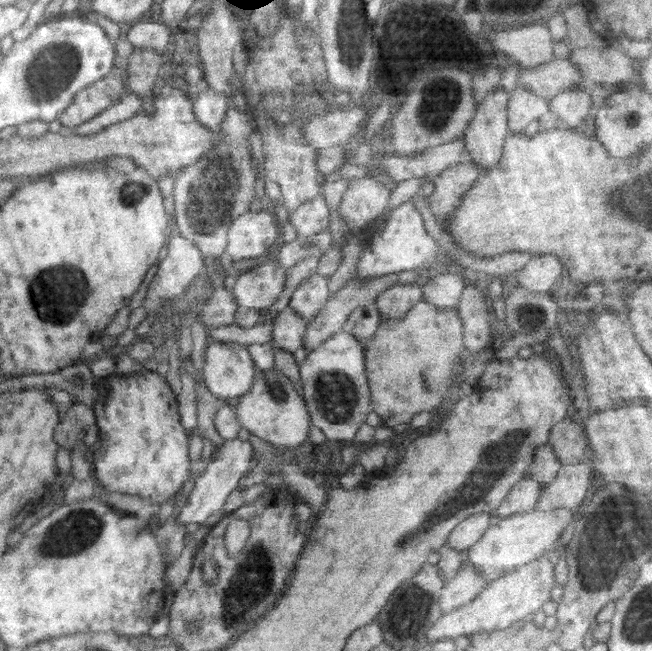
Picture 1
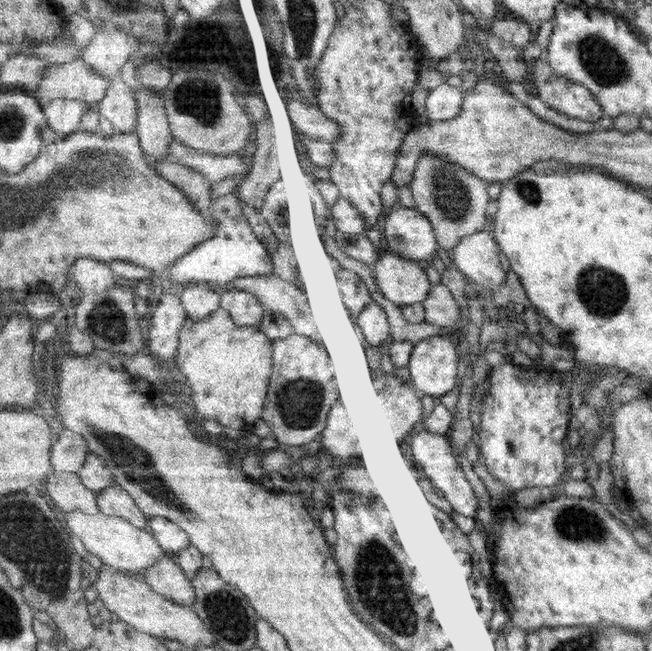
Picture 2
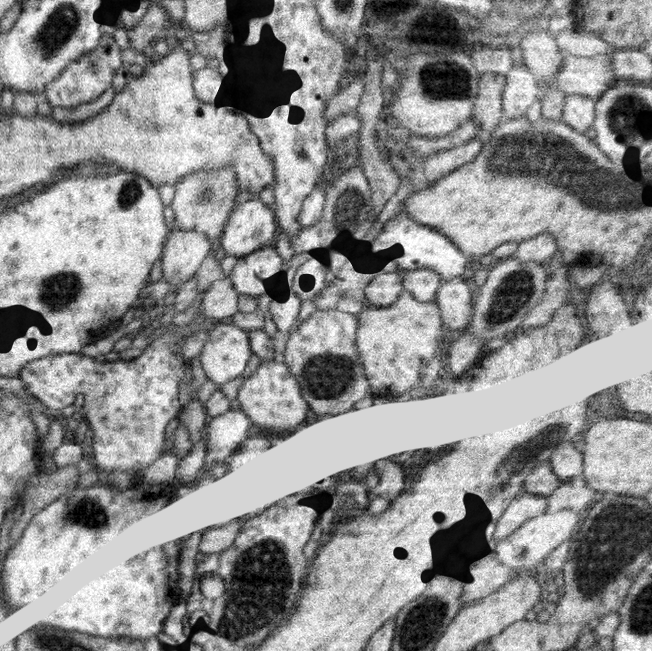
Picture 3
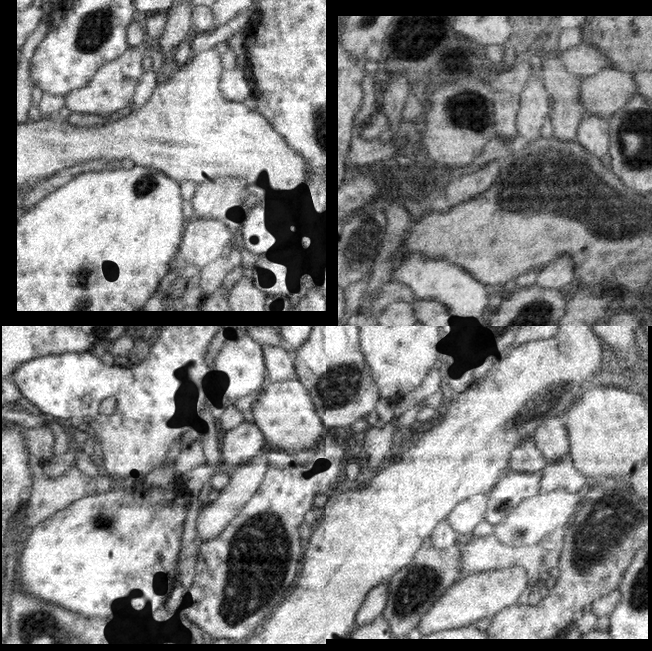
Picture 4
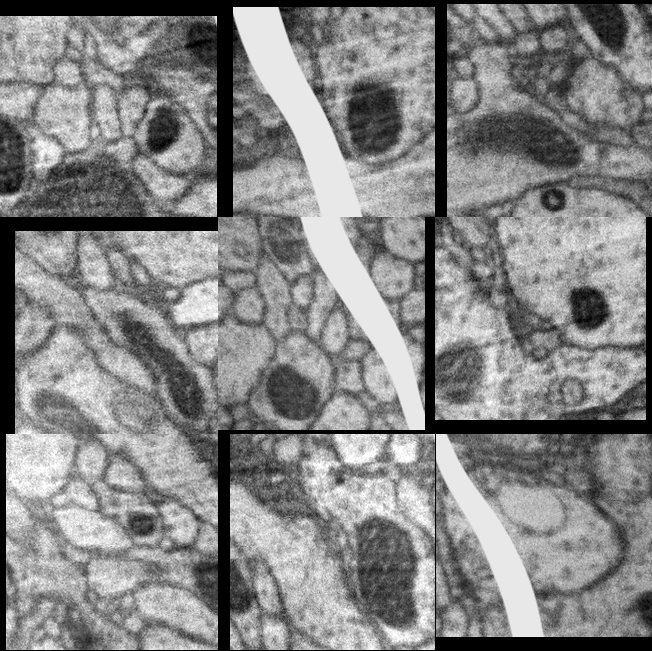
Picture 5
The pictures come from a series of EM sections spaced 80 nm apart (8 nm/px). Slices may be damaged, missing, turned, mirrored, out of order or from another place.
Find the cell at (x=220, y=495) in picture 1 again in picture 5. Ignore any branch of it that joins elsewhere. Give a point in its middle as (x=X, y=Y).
(x=405, y=449)

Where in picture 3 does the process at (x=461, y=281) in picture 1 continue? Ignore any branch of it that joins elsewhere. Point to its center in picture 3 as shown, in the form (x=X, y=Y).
(x=421, y=283)

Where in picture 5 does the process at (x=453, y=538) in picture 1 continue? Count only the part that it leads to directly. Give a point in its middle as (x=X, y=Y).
(x=182, y=525)

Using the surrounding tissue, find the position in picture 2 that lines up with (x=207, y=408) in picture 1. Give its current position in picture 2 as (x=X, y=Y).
(x=457, y=403)

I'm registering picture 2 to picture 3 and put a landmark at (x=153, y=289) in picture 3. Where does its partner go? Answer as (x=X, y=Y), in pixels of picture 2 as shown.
(x=507, y=290)

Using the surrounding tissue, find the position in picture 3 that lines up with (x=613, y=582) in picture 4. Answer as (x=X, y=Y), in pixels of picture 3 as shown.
(x=618, y=598)

